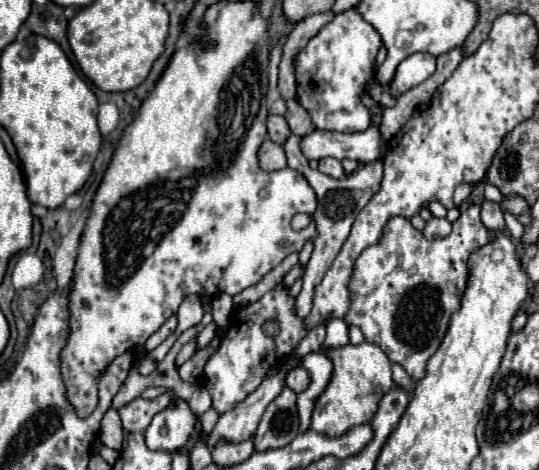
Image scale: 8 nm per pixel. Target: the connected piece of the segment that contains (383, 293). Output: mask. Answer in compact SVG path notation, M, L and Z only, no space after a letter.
M471 205L453 223L451 235L447 235L443 239L435 239L435 241L425 239L423 233L413 229L407 219L393 217L387 223L381 241L377 245L367 247L355 263L355 273L353 273L351 285L349 285L353 303L345 315L345 321L351 325L357 325L363 331L365 341L381 347L387 353L387 357L391 359L391 363L399 363L409 373L409 377L413 381L423 379L427 361L439 349L443 335L447 333L449 317L461 307L461 297L463 297L463 293L467 289L467 281L469 281L469 265L467 263L469 263L471 253L475 253L477 249L491 243L489 231L481 223L479 213L481 213L481 205Z

